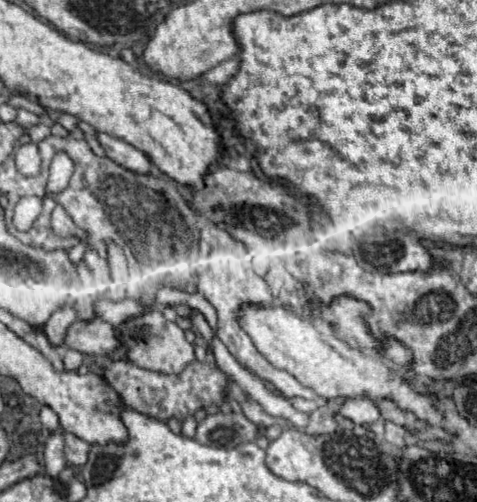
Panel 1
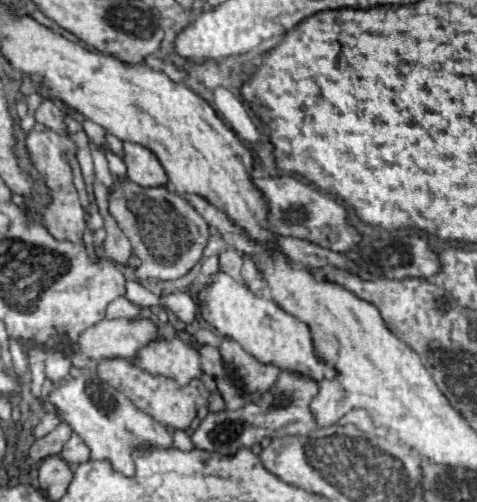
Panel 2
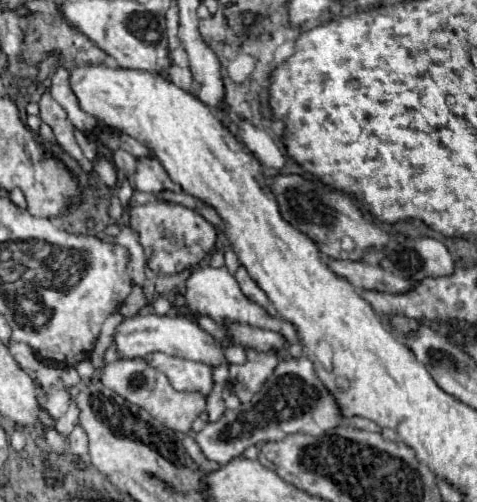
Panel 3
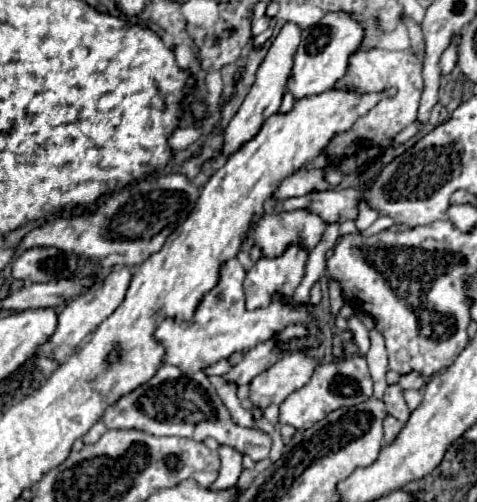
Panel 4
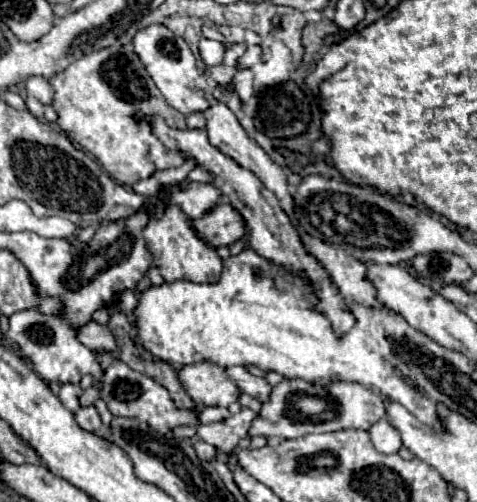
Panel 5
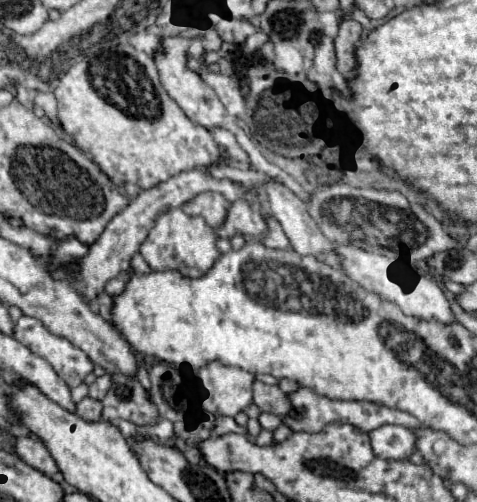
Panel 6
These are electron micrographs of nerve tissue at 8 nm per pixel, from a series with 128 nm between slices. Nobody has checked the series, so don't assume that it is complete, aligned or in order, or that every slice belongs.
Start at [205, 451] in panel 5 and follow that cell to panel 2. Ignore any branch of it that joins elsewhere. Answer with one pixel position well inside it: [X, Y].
[285, 410]

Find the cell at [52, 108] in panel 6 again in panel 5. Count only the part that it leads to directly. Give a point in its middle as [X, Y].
[36, 87]

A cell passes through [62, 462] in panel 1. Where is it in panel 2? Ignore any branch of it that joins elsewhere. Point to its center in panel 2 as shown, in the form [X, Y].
[49, 422]

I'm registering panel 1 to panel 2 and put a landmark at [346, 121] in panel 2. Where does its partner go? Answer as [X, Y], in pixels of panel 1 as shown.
[340, 122]

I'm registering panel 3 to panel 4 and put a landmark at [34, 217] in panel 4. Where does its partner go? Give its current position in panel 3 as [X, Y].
[442, 217]

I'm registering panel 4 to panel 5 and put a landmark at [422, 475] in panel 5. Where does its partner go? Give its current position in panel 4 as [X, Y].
[54, 475]

